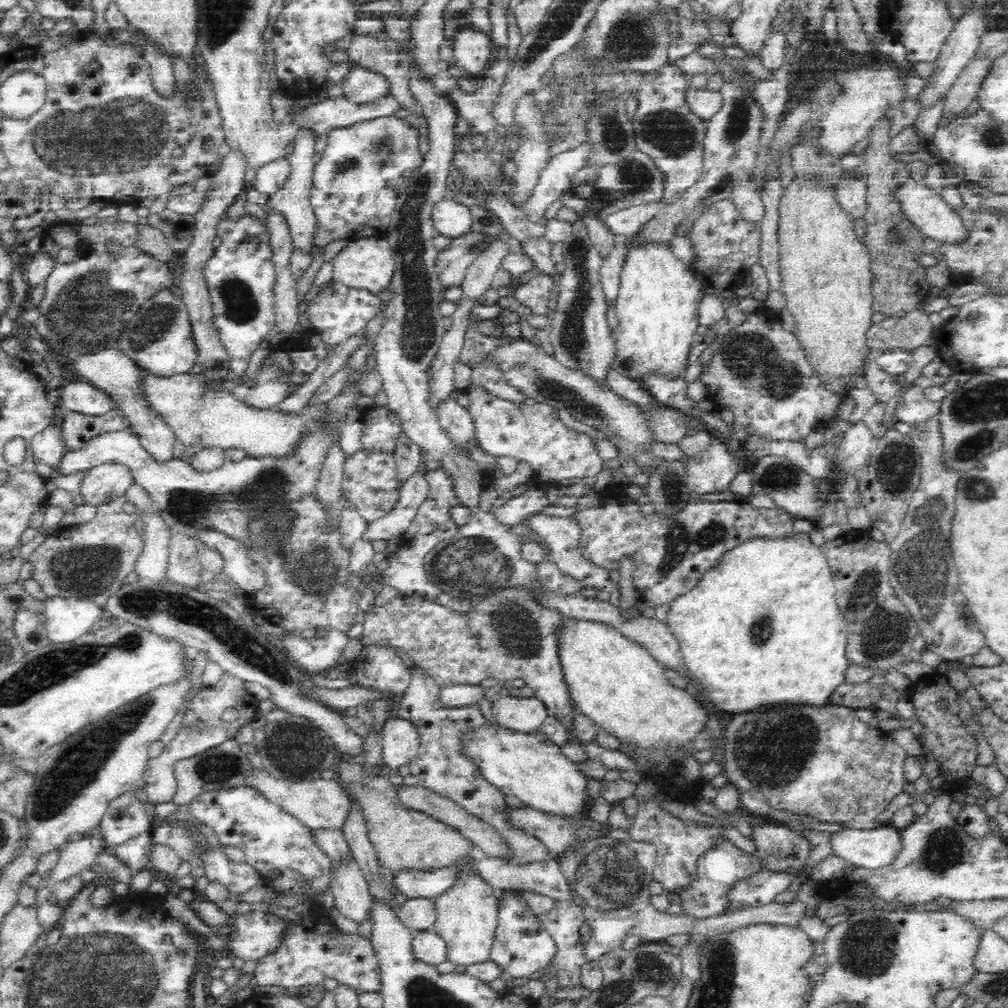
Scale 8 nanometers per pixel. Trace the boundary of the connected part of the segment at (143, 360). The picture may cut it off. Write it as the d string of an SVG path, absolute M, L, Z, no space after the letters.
M169 288L157 290L144 299L137 314L126 322L118 347L133 358L137 366L149 376L172 378L188 372L194 364L197 350L184 299L176 296Z

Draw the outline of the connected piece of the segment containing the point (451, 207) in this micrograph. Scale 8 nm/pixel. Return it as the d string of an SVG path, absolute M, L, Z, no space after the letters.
M444 198L434 206L432 218L439 233L454 238L460 238L472 231L474 222L470 208Z

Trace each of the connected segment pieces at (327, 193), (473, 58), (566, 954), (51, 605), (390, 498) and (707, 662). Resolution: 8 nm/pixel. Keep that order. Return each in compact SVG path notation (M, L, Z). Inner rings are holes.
M393 114L330 130L327 133L326 147L320 154L320 162L313 170L309 203L313 212L314 226L310 243L318 248L324 248L330 242L342 238L385 238L389 230L386 219L395 210L396 198L400 190L407 186L410 174L420 171L424 160L418 150L417 134L408 123Z
M474 30L456 32L453 44L456 64L468 78L478 78L492 65L496 44L486 35Z
M558 902L558 910L544 914L544 923L558 943L558 954L552 960L550 971L555 971L561 987L580 984L580 967L585 961L581 953L582 941L578 934L584 912L571 908L567 902Z
M76 596L46 597L42 603L50 642L75 640L104 616L98 603Z
M382 448L358 450L343 460L341 495L346 510L352 510L367 523L387 516L401 500L401 484L393 451Z
M792 532L780 536L752 536L729 548L710 568L700 574L700 578L692 588L683 595L677 596L669 603L669 610L664 620L665 626L678 643L678 649L694 678L704 687L704 692L718 710L734 712L748 710L764 702L818 702L822 705L828 693L843 681L844 669L849 665L845 657L846 640L848 637L846 619L838 612L835 600L835 584L830 577L827 555L821 546L810 540L808 532Z

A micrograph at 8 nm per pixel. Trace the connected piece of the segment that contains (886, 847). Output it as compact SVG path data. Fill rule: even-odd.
M883 824L864 829L847 827L833 834L831 840L835 854L856 867L876 870L892 866L902 850L902 829Z

